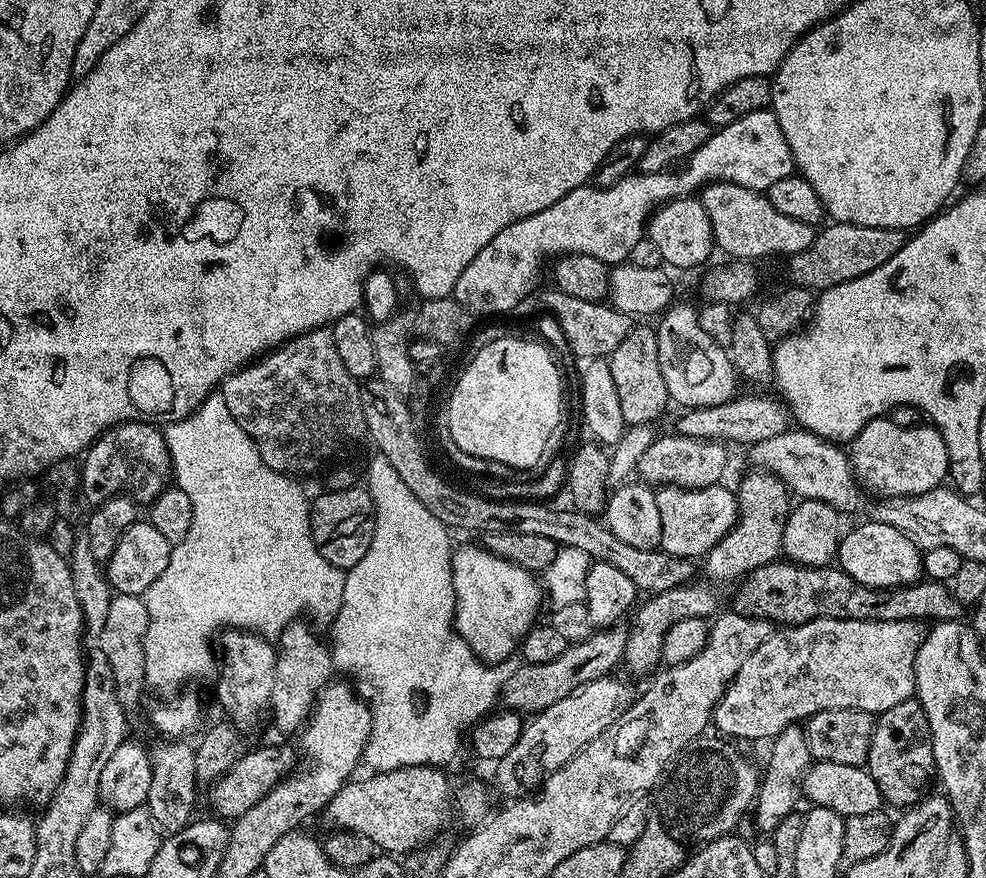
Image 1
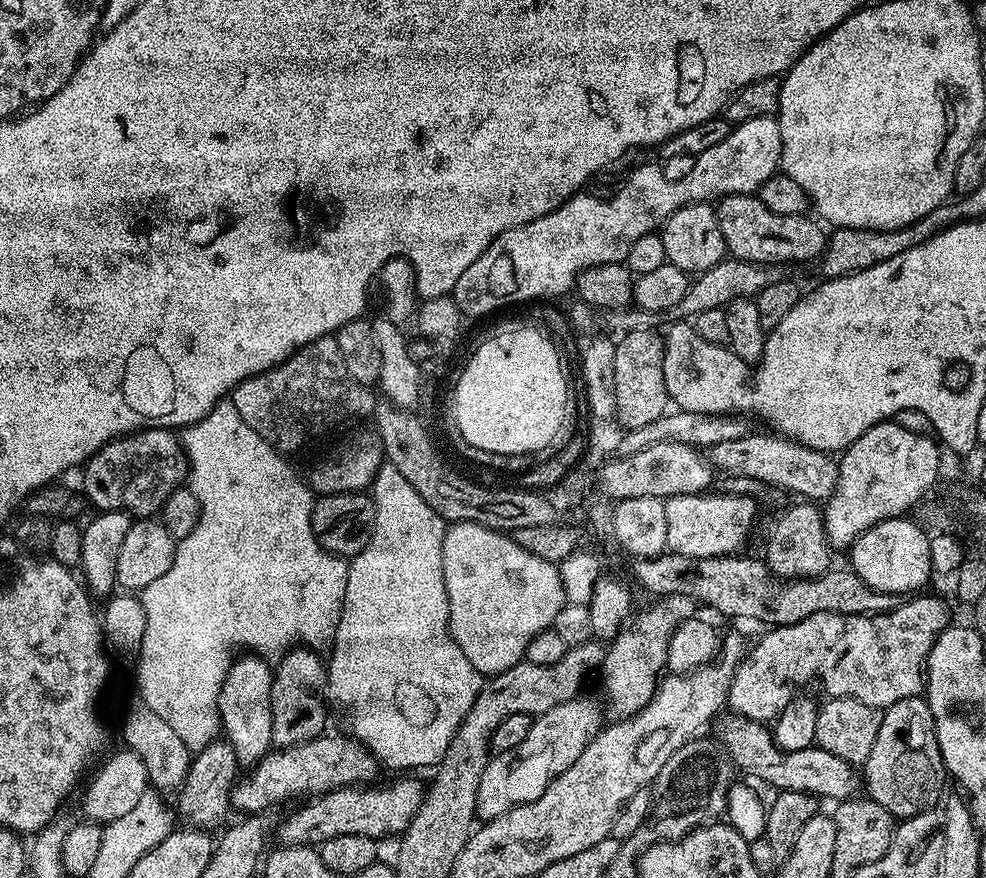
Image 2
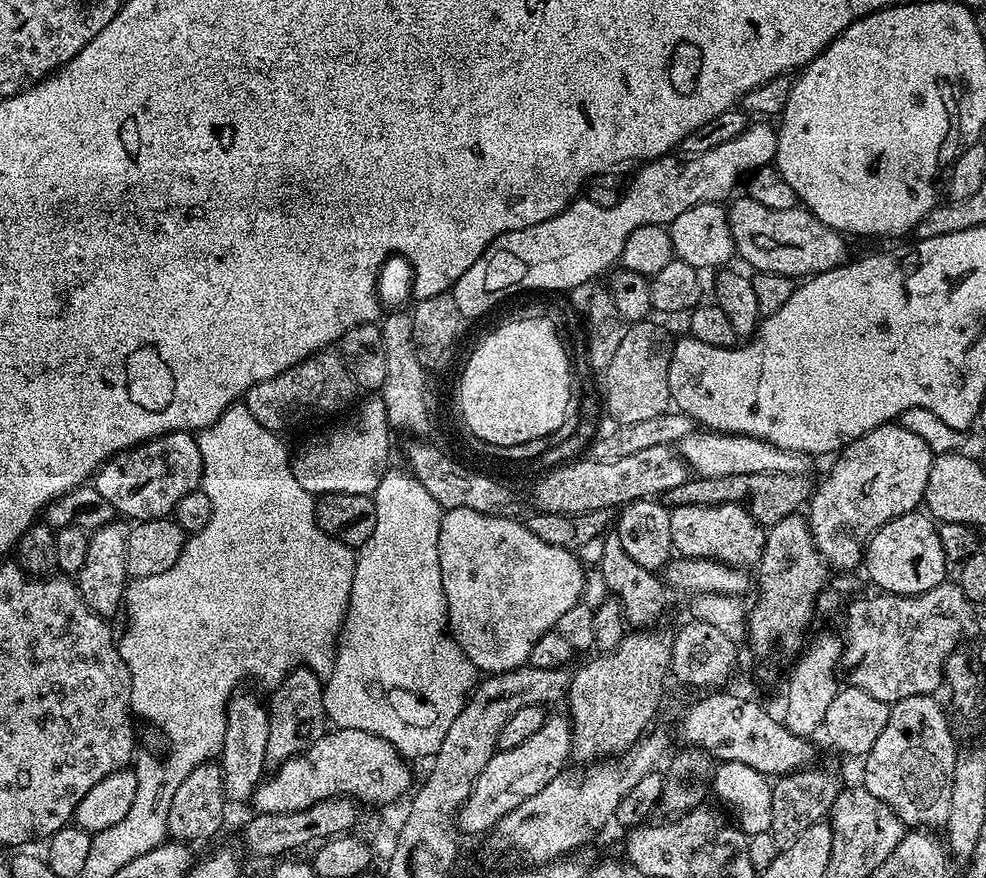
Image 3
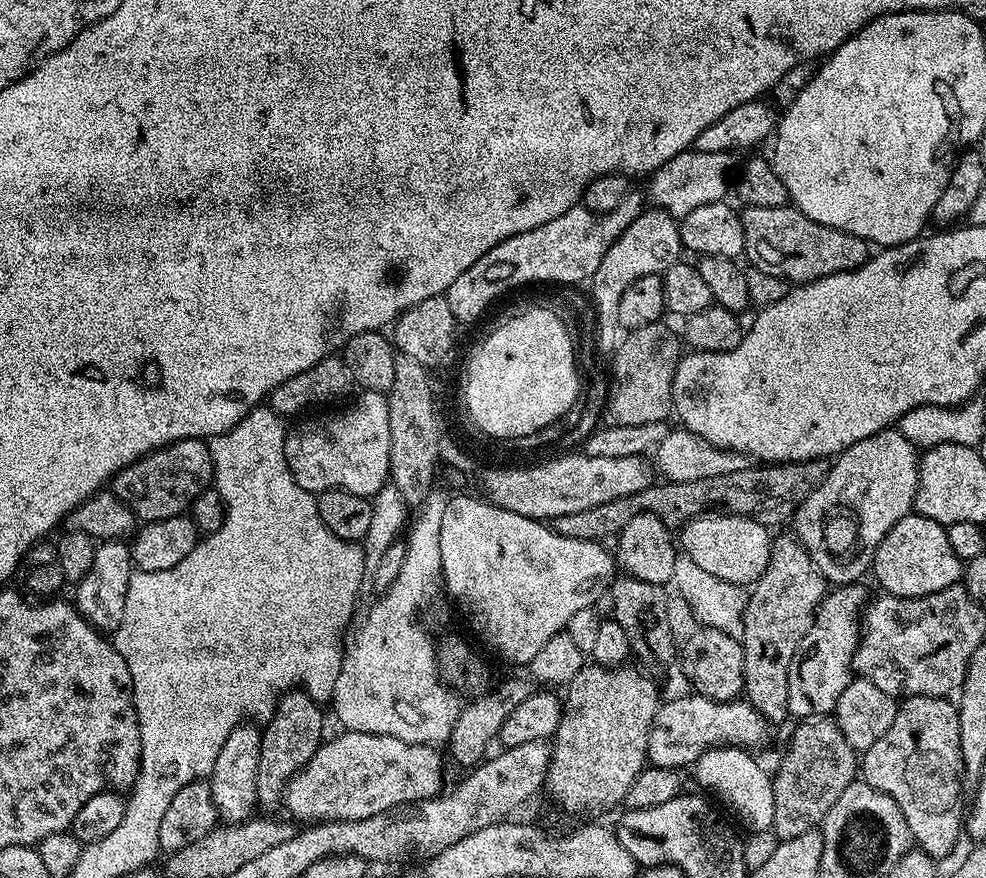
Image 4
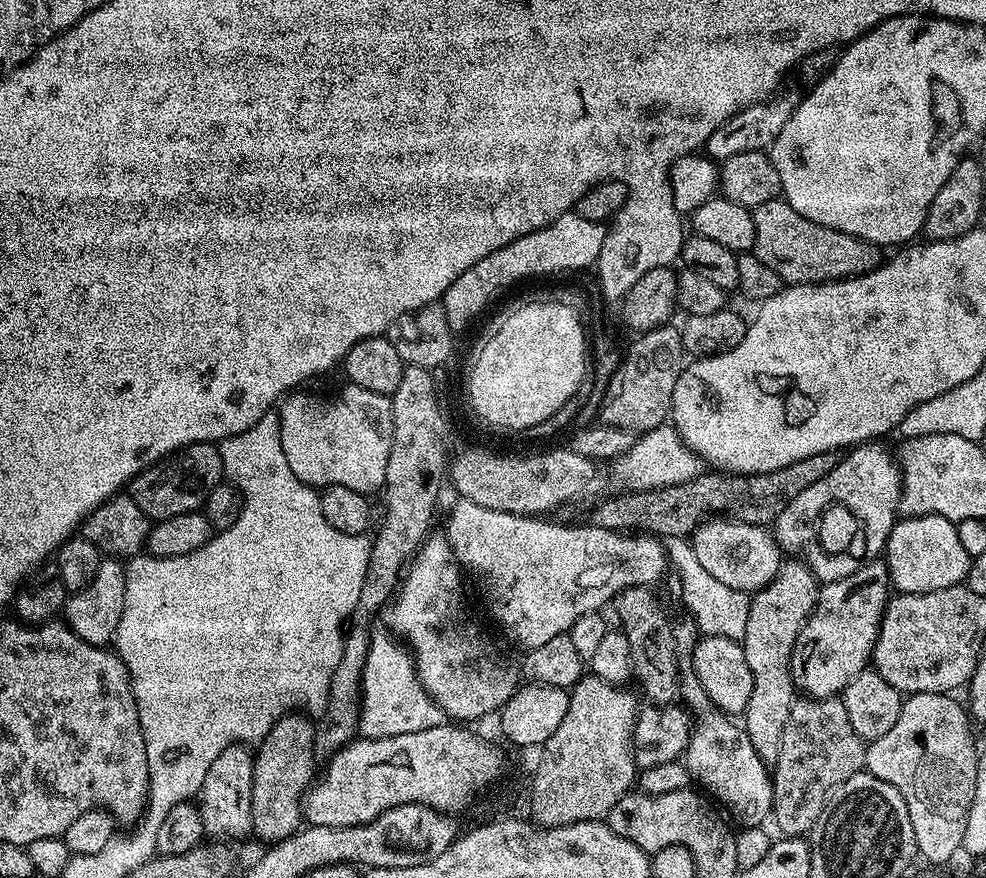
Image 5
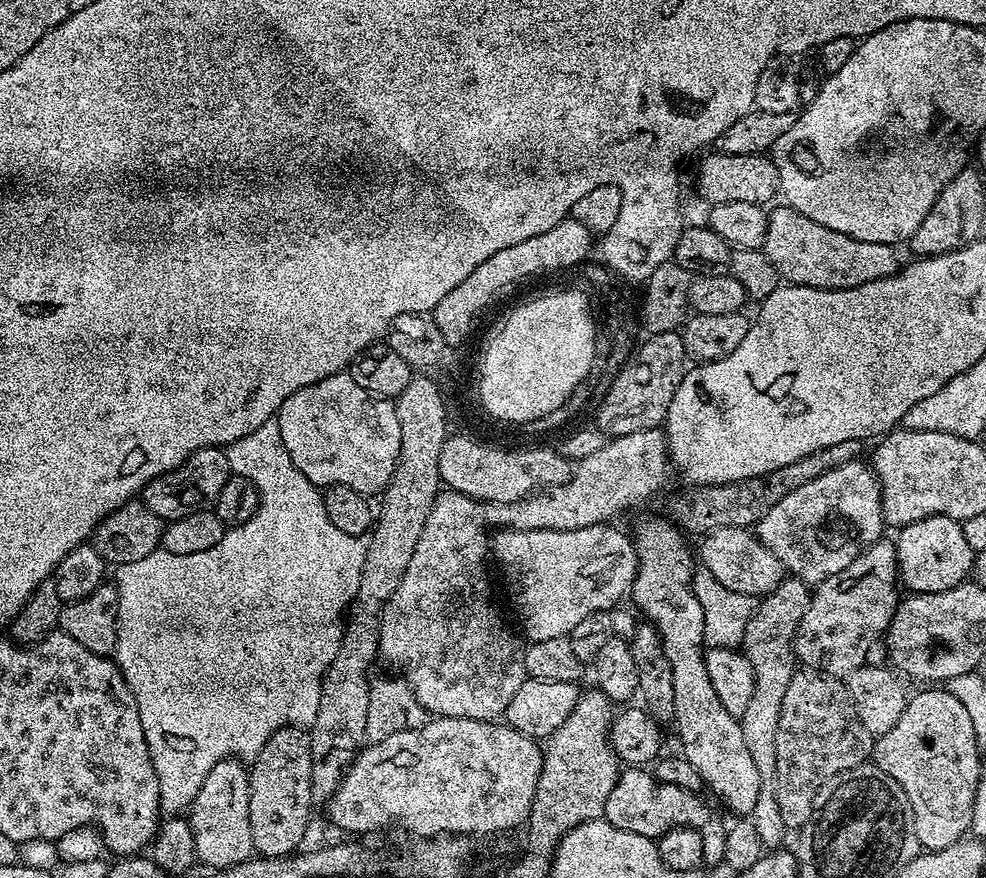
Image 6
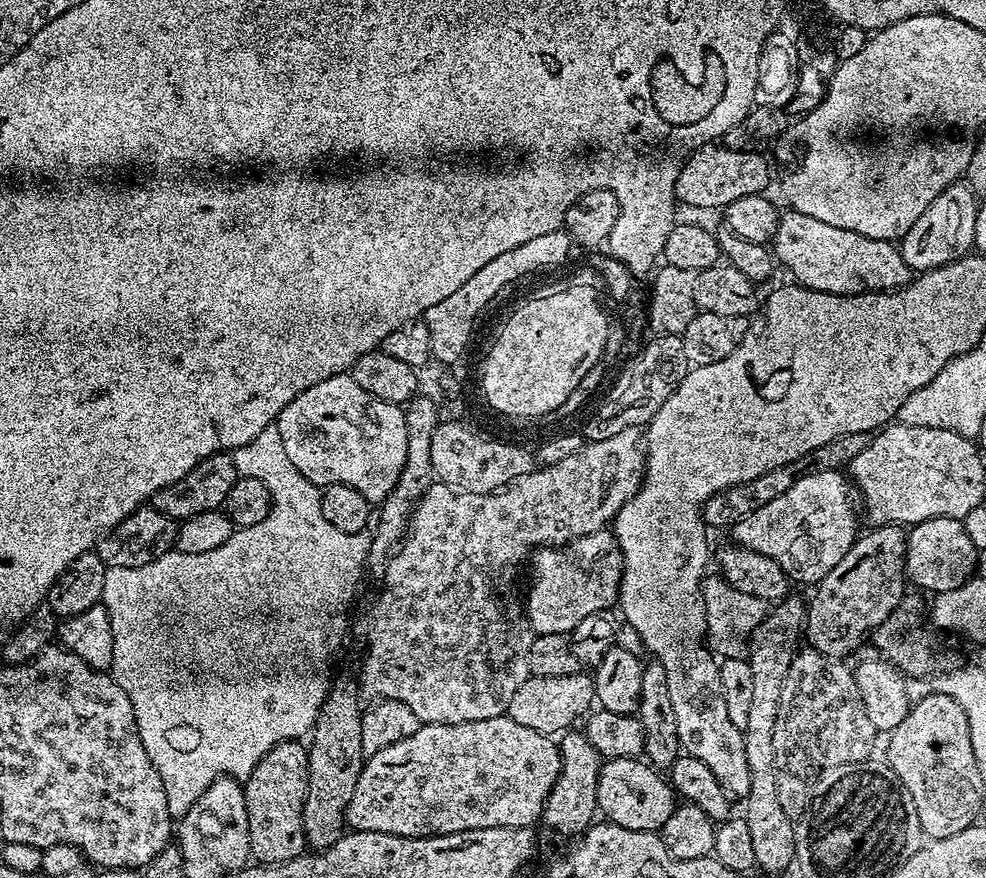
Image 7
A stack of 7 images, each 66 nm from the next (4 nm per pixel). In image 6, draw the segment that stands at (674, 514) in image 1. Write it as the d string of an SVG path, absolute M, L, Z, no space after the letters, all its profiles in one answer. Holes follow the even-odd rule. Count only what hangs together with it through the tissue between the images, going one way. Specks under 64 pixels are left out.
M719 528L707 533L698 548L698 556L708 567L707 575L717 580L726 590L746 594L753 598L769 596L786 579L782 562L757 538L755 531L746 528Z

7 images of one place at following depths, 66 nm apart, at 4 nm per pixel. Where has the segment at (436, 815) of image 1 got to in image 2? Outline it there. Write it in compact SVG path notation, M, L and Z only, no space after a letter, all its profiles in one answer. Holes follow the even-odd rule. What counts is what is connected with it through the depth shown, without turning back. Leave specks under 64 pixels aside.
M392 780L389 784L375 786L349 786L334 788L309 799L302 808L296 809L284 821L279 821L279 843L319 846L326 838L339 838L341 834L362 834L373 838L380 836L399 837L408 829L408 824L418 814L424 801L425 785L416 780Z

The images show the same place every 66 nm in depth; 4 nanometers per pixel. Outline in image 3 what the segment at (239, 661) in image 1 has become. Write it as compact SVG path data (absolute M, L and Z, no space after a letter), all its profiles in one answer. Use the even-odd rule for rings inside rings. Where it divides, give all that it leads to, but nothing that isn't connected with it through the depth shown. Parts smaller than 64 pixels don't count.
M237 690L228 699L224 745L218 753L220 773L224 775L224 794L229 801L251 801L256 787L266 776L266 738L270 734L270 718L265 701L252 692Z

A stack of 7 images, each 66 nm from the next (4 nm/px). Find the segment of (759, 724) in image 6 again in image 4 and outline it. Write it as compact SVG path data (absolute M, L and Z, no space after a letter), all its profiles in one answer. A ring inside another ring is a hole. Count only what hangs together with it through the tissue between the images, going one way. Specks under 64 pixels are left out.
M794 534L777 535L772 542L770 562L764 573L751 585L744 611L744 692L748 703L762 714L769 725L789 719L790 662L798 642L810 630L816 609L826 595L826 581L814 558Z

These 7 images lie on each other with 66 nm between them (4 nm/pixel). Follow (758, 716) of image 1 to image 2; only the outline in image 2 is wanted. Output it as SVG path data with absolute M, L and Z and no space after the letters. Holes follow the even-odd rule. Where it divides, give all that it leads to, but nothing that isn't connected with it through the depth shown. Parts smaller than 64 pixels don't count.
M936 596L908 598L897 603L889 612L879 612L873 616L843 616L838 612L810 614L797 624L781 624L767 629L768 632L741 660L728 691L727 707L735 715L746 720L761 722L775 721L780 712L797 695L803 684L812 684L817 680L825 697L841 696L866 702L881 710L889 708L902 698L918 696L924 692L924 677L928 655L934 642L948 629L948 604Z

